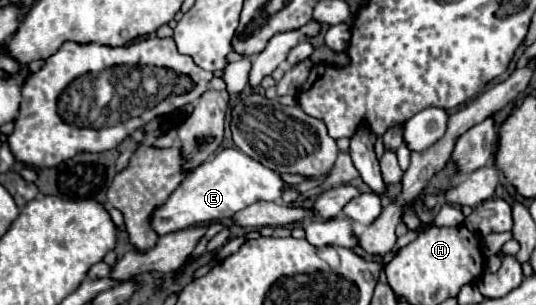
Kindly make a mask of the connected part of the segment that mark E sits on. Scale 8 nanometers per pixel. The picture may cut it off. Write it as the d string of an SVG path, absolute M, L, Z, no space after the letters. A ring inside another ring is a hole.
M224 148L182 180L182 184L170 194L166 204L154 212L152 226L160 236L164 236L190 228L194 224L210 224L230 218L234 212L260 200L276 202L280 200L284 190L286 182L278 172L262 166L238 148Z

